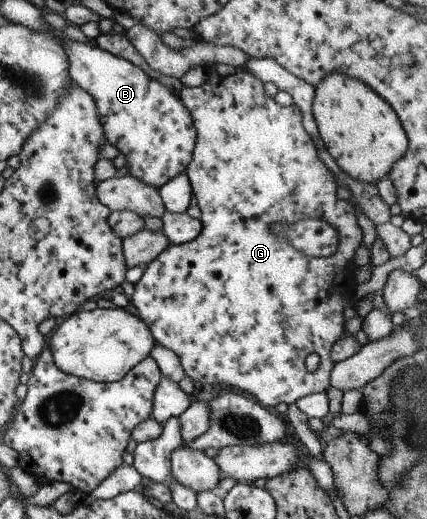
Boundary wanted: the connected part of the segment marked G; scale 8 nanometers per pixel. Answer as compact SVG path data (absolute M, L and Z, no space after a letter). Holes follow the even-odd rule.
M213 63L210 67L213 67L213 71L211 71L211 75L208 76L204 86L193 88L183 86L179 95L181 103L191 113L193 125L195 125L195 149L193 149L193 157L191 157L189 165L187 165L186 174L191 188L193 188L193 194L197 197L202 231L193 242L171 244L163 253L159 253L155 260L145 267L141 279L133 284L134 293L129 300L133 302L135 309L137 309L139 319L145 321L147 327L151 329L151 335L153 335L156 343L173 351L179 357L184 373L191 378L195 385L226 385L227 389L245 393L263 408L273 410L279 403L295 403L297 399L306 395L326 392L331 386L329 375L331 375L333 365L335 365L333 359L331 359L331 347L333 347L333 343L343 337L343 331L345 331L346 321L343 309L346 306L353 305L349 301L349 297L345 296L354 290L354 284L351 282L352 270L357 266L353 262L353 257L355 257L357 247L361 247L363 233L359 223L357 223L357 215L355 215L353 205L337 197L338 187L335 179L333 179L335 170L331 163L319 159L316 145L303 127L303 115L301 115L299 107L294 105L281 107L281 105L275 103L273 97L269 97L265 93L263 81L253 77L248 70L243 71L243 69L221 63ZM307 217L323 219L337 229L338 251L336 253L325 258L307 257L307 255L299 253L289 241L285 241L283 235L277 235L277 233L271 231L273 223L295 223L295 221L301 221L301 219L307 219ZM311 353L317 353L320 357L319 369L313 374L305 369L305 359Z

